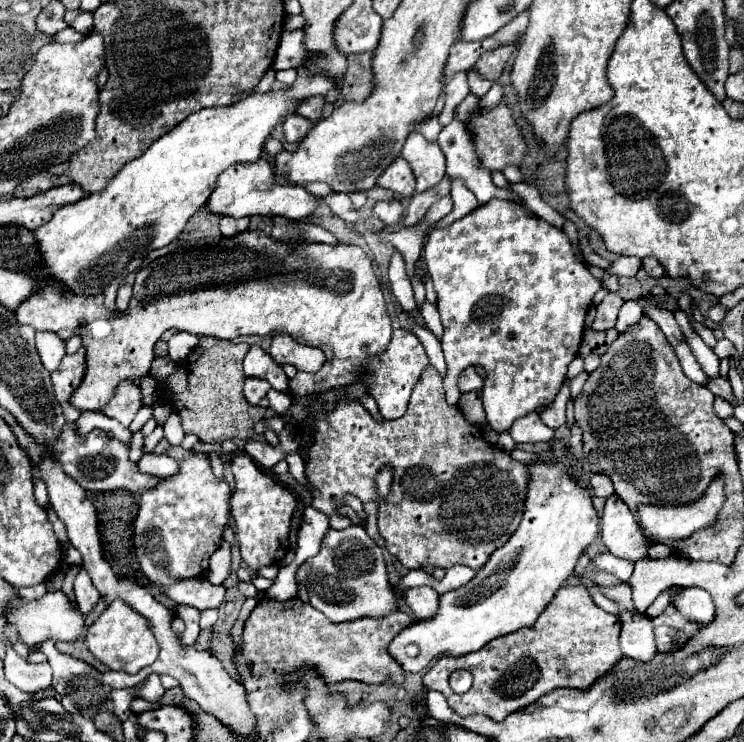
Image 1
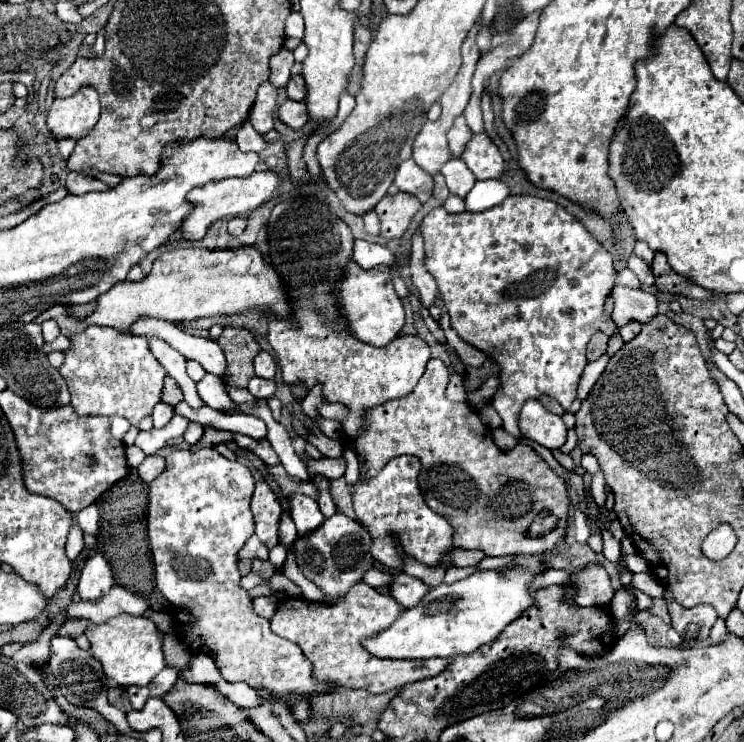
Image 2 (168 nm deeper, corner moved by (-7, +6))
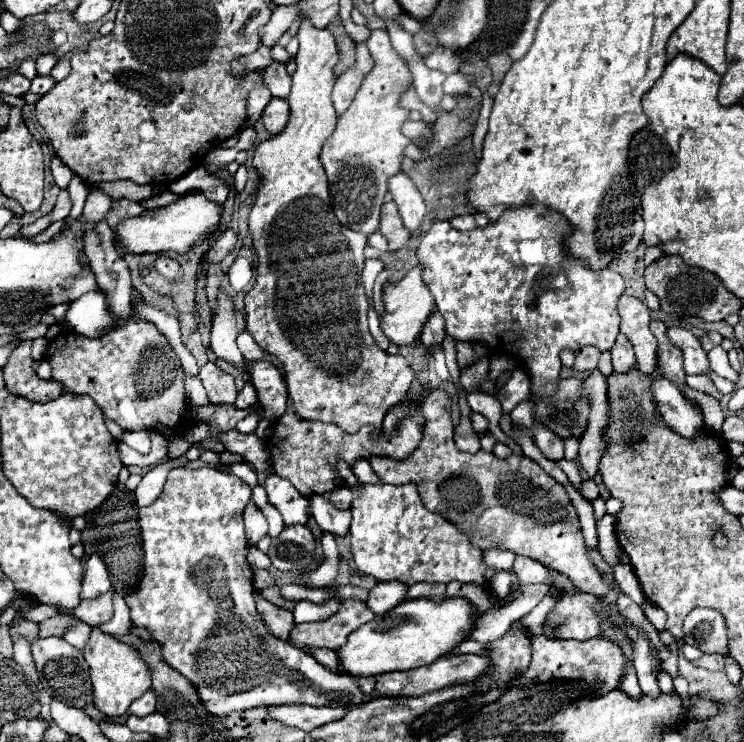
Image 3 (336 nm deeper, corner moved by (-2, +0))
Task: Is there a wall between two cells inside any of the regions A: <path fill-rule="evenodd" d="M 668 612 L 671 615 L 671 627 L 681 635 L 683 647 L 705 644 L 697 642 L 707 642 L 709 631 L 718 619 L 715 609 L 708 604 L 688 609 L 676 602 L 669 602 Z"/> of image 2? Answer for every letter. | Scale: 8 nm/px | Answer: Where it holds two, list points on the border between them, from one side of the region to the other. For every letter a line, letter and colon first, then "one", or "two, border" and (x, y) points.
A: one

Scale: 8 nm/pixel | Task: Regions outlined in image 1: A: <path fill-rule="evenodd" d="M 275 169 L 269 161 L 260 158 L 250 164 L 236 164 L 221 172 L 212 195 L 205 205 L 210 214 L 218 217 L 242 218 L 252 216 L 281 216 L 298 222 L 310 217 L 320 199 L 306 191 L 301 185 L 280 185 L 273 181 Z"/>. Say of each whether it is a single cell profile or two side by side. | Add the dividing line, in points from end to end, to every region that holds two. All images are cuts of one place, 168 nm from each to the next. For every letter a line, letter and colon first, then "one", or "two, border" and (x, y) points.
A: one

